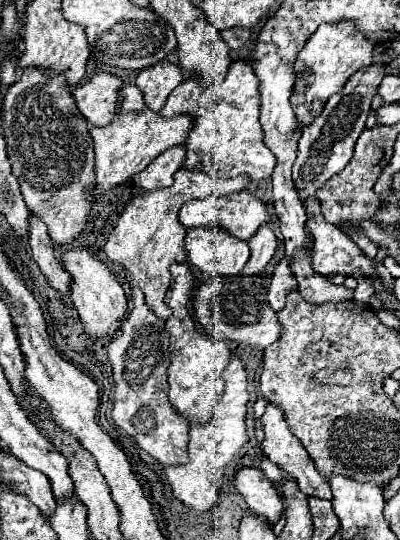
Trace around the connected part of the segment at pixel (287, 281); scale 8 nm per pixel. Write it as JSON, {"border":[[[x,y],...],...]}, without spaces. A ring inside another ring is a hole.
{"border":[[[283,258],[271,276],[271,286],[269,286],[269,306],[277,312],[285,306],[287,294],[297,290],[297,280],[291,272],[291,258]]]}

